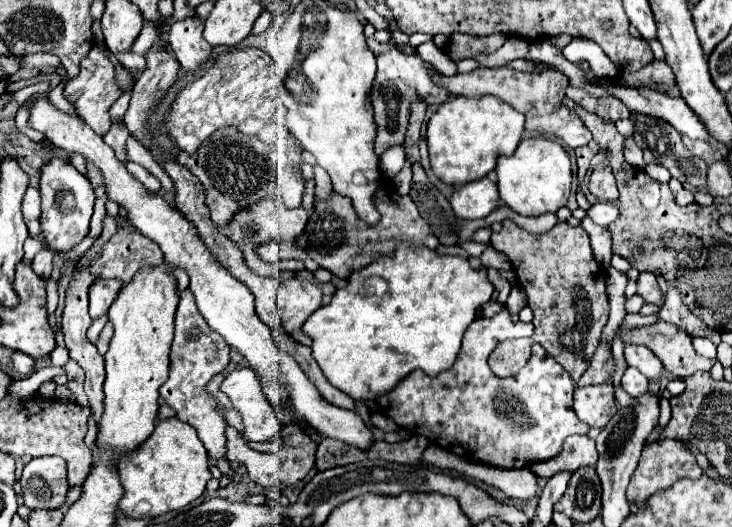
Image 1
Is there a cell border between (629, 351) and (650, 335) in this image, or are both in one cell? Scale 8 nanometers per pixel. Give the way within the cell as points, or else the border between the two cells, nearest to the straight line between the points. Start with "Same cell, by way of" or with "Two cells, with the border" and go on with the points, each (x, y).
Two cells, with the border (626, 345), (637, 344), (645, 346), (646, 348), (652, 350), (652, 352), (662, 361), (662, 364), (665, 368), (665, 372)

